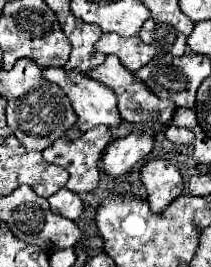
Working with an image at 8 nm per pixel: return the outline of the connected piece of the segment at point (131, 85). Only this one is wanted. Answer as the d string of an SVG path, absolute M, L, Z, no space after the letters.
M107 56L107 60L105 60L101 66L97 66L95 70L87 72L87 76L93 78L93 80L97 80L97 82L101 82L101 84L105 84L105 86L109 86L109 88L117 94L117 98L119 98L119 112L121 112L121 116L123 116L125 122L131 122L131 124L155 122L155 124L161 124L161 126L165 126L165 128L171 124L173 114L175 114L175 110L177 110L175 102L169 100L169 98L167 98L167 100L157 98L157 96L147 88L147 84L145 84L143 80L139 80L133 72L129 72L129 70L121 64L121 60L119 60L117 56Z

